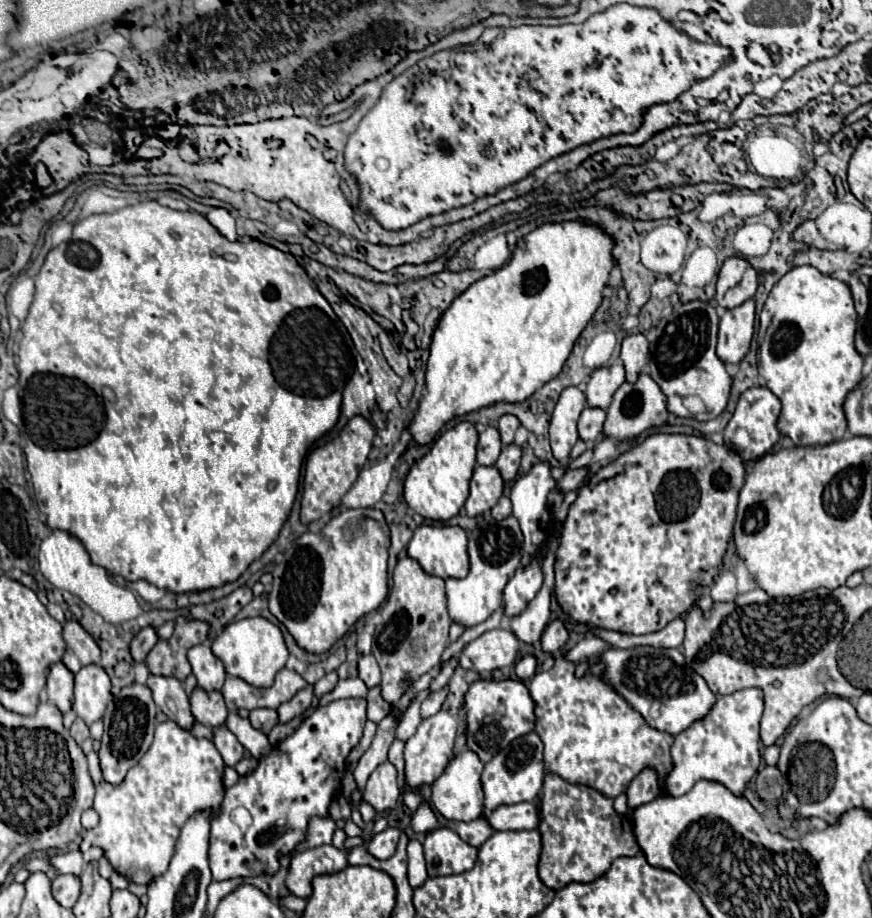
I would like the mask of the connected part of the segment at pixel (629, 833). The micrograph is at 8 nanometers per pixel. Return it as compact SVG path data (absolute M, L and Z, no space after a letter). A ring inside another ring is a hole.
M547 772L537 812L541 818L539 834L543 840L539 878L551 890L559 890L569 882L593 882L605 874L615 858L637 856L641 852L631 818L615 812L613 798L603 796L585 784L571 784L561 776Z

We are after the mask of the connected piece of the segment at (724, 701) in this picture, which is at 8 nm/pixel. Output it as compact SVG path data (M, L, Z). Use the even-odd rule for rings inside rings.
M745 688L737 690L727 696L717 696L713 708L701 718L695 720L687 730L675 736L675 742L671 746L671 760L673 768L665 776L665 792L669 796L683 796L689 792L699 780L709 780L709 782L719 782L727 790L731 790L735 796L743 796L747 782L751 782L757 776L757 768L761 764L761 752L759 752L759 722L763 716L763 692L759 688Z

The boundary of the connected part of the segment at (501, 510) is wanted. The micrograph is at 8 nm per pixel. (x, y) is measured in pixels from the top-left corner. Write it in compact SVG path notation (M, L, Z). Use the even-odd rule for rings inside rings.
M501 496L495 504L495 508L490 511L491 517L495 522L501 522L512 513L512 503L509 497Z

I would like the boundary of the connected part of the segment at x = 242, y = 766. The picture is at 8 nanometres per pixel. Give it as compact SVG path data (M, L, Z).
M245 756L245 758L241 758L241 760L237 762L237 766L235 766L235 770L237 770L241 776L253 772L255 768L257 768L257 760L255 760L253 756Z

